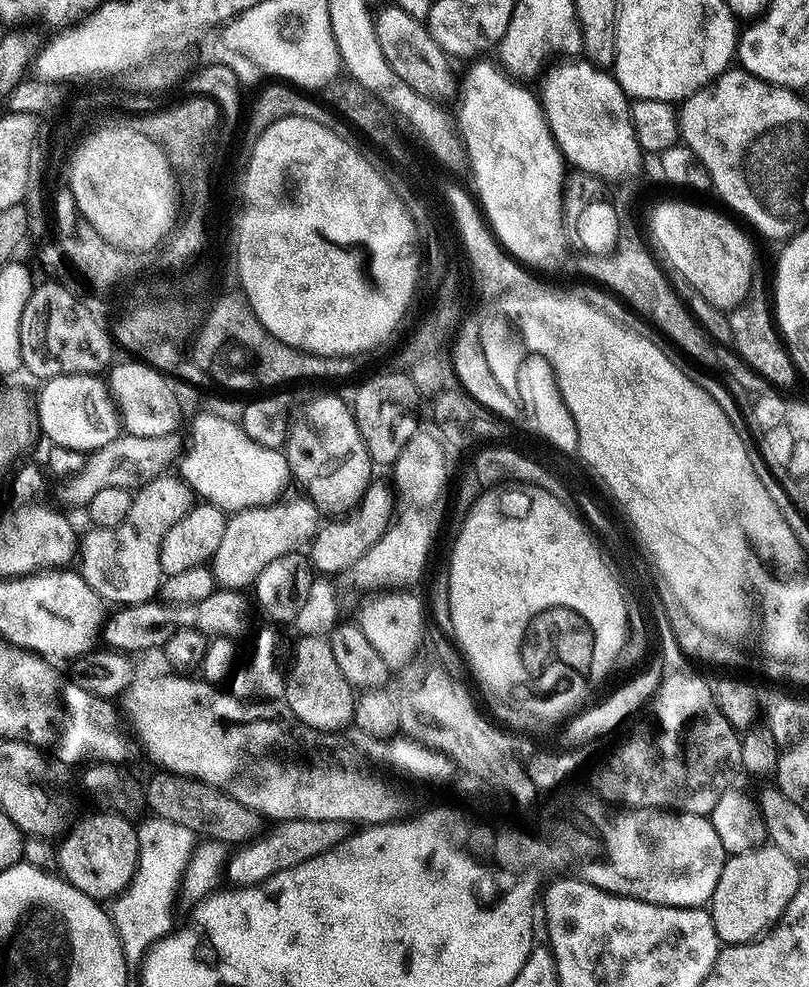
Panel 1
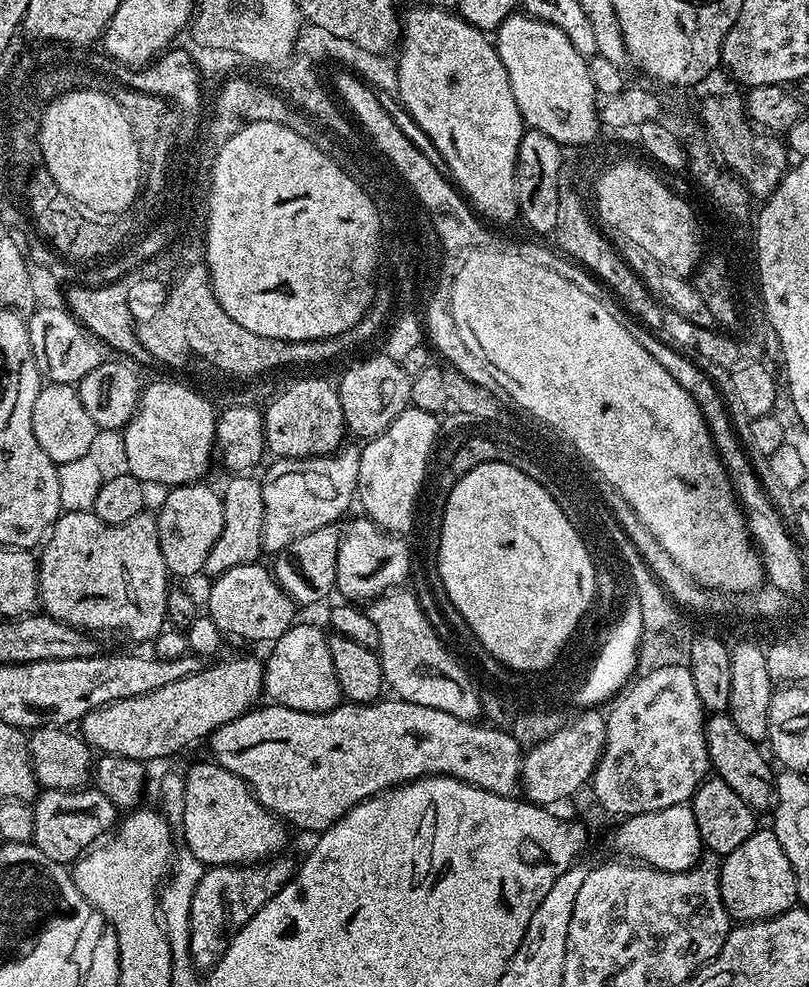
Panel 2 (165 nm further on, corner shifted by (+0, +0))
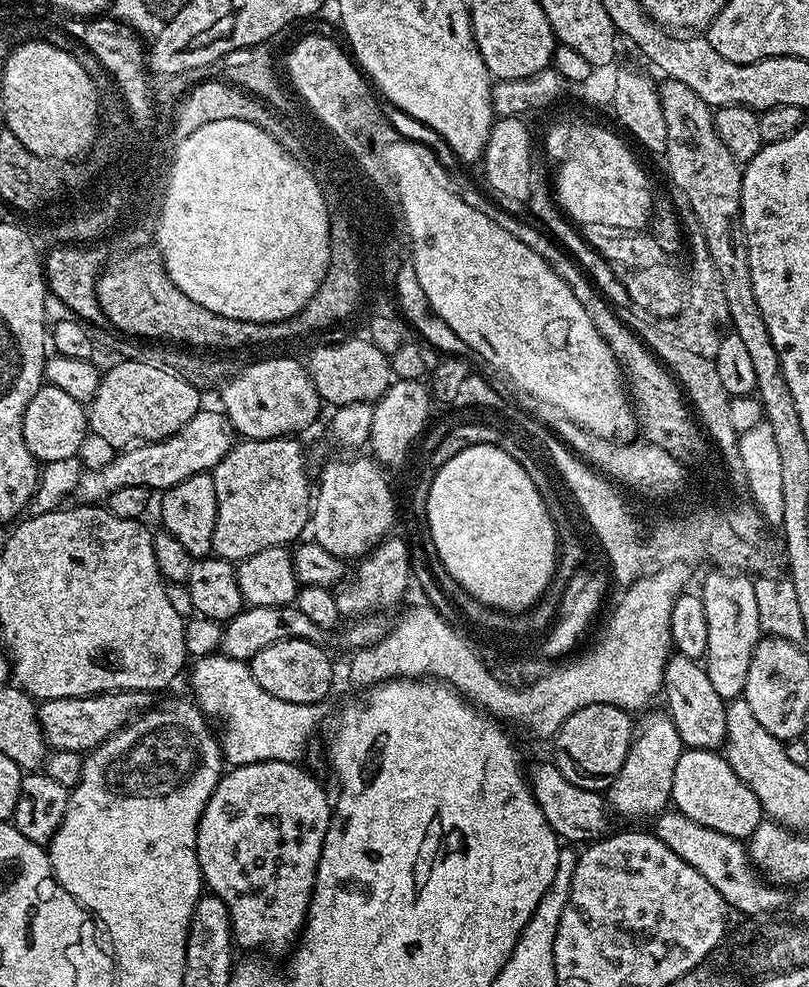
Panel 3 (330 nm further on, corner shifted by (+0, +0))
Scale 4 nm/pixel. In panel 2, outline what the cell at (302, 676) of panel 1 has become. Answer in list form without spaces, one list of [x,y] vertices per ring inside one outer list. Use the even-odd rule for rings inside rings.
[[[296,622],[276,639],[270,649],[272,653],[264,664],[264,692],[271,703],[299,712],[328,712],[331,708],[340,707],[340,687],[324,628]]]

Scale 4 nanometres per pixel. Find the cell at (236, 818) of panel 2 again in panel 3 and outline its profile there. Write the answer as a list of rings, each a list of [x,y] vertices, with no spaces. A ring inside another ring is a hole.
[[[267,760],[229,767],[202,810],[196,835],[200,875],[207,891],[222,898],[228,911],[230,936],[237,949],[269,948],[272,952],[287,953],[297,943],[308,916],[318,862],[334,808],[323,786],[299,766],[286,760]]]

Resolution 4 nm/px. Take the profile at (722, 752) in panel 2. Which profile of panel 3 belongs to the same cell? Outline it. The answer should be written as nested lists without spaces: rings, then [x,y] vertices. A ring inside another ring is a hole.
[[[672,654],[665,666],[662,699],[668,703],[666,715],[672,719],[685,749],[707,748],[716,750],[726,738],[726,702],[714,690],[700,660]]]

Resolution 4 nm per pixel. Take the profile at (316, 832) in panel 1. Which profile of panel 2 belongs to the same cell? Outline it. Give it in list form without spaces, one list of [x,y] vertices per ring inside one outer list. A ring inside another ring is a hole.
[[[281,854],[271,860],[258,864],[227,864],[217,868],[209,867],[203,874],[201,881],[193,892],[193,902],[190,904],[190,938],[189,954],[197,969],[211,970],[226,954],[232,936],[270,898],[274,898],[284,889],[296,874],[298,867],[294,859],[287,860],[287,855]]]

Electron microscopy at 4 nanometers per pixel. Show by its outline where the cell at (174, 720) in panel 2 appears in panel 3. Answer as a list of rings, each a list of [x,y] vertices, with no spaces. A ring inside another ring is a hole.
[[[99,692],[96,696],[45,700],[37,707],[36,716],[40,719],[40,729],[49,749],[87,754],[115,732],[127,728],[153,704],[154,696],[150,692]]]

